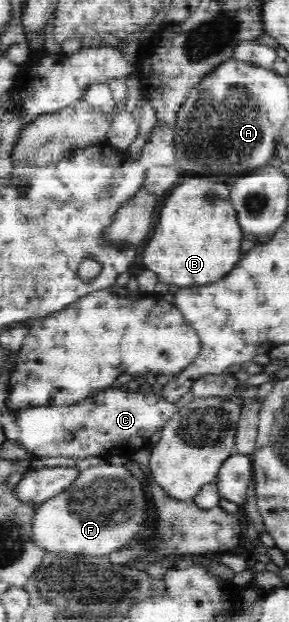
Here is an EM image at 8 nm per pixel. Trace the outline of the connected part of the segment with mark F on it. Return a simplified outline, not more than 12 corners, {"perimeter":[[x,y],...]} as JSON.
{"perimeter":[[122,461],[38,505],[47,552],[107,556],[140,535],[148,497]]}

